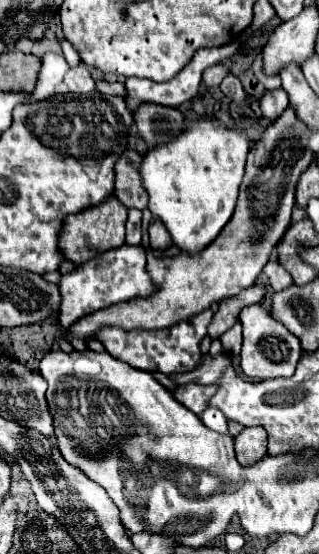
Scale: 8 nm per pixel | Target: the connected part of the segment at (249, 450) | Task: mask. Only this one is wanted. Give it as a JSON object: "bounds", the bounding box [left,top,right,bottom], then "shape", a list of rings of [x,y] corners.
{"bounds":[234,427,268,467],"shape":[[[246,427],[240,435],[234,437],[236,459],[242,467],[250,467],[262,457],[266,457],[266,441],[268,435],[262,427]]]}

